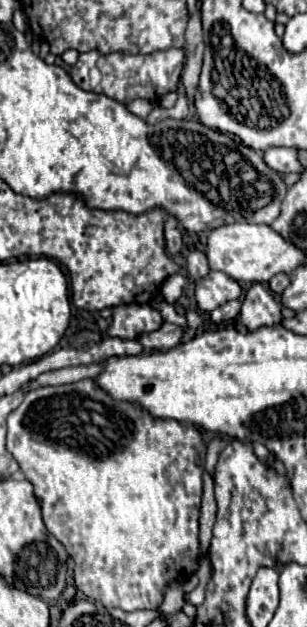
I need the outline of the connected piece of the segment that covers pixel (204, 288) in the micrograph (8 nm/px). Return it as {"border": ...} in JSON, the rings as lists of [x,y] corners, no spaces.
{"border":[[[210,271],[196,283],[196,303],[202,311],[208,313],[224,305],[232,297],[240,297],[240,293],[240,285],[228,275],[222,275],[222,271]]]}

